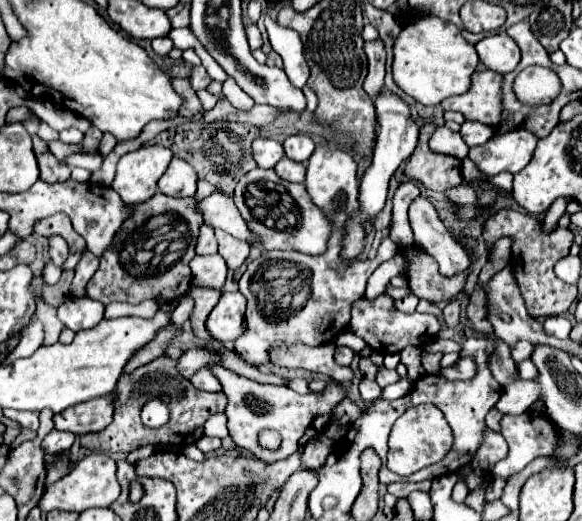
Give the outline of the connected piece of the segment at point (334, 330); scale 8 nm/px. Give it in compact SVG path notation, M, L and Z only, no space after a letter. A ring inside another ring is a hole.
M335 230L331 238L333 248L327 248L321 256L271 250L247 264L239 280L239 292L247 298L247 330L235 342L235 354L247 364L257 366L269 362L269 346L273 342L303 342L307 346L333 342L335 336L349 326L351 302L365 296L365 284L373 270L397 254L395 242L385 238L373 260L353 260L355 266L351 266L351 262L343 266L339 258L341 234Z

